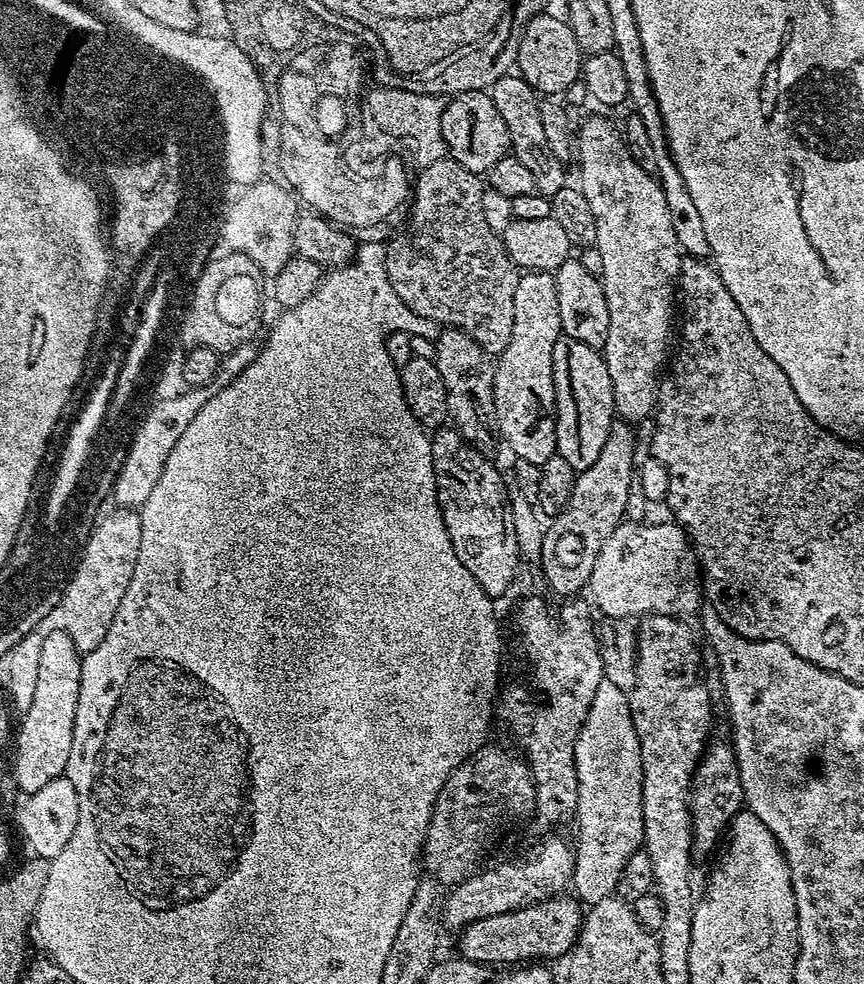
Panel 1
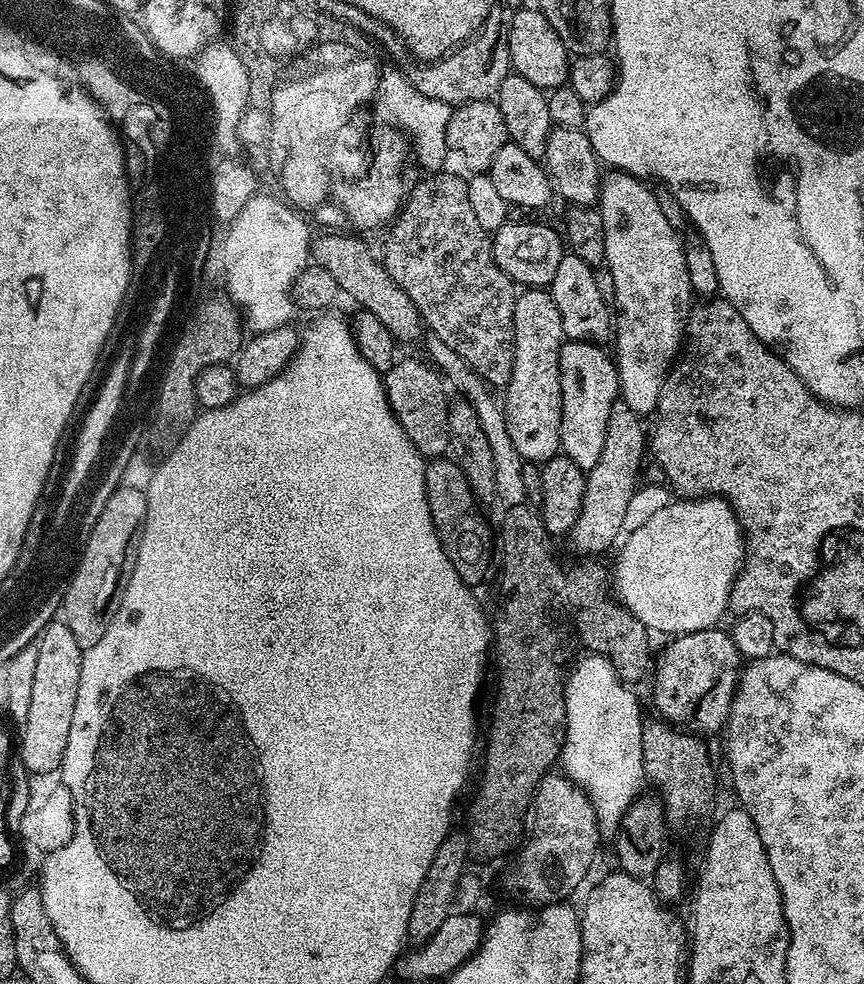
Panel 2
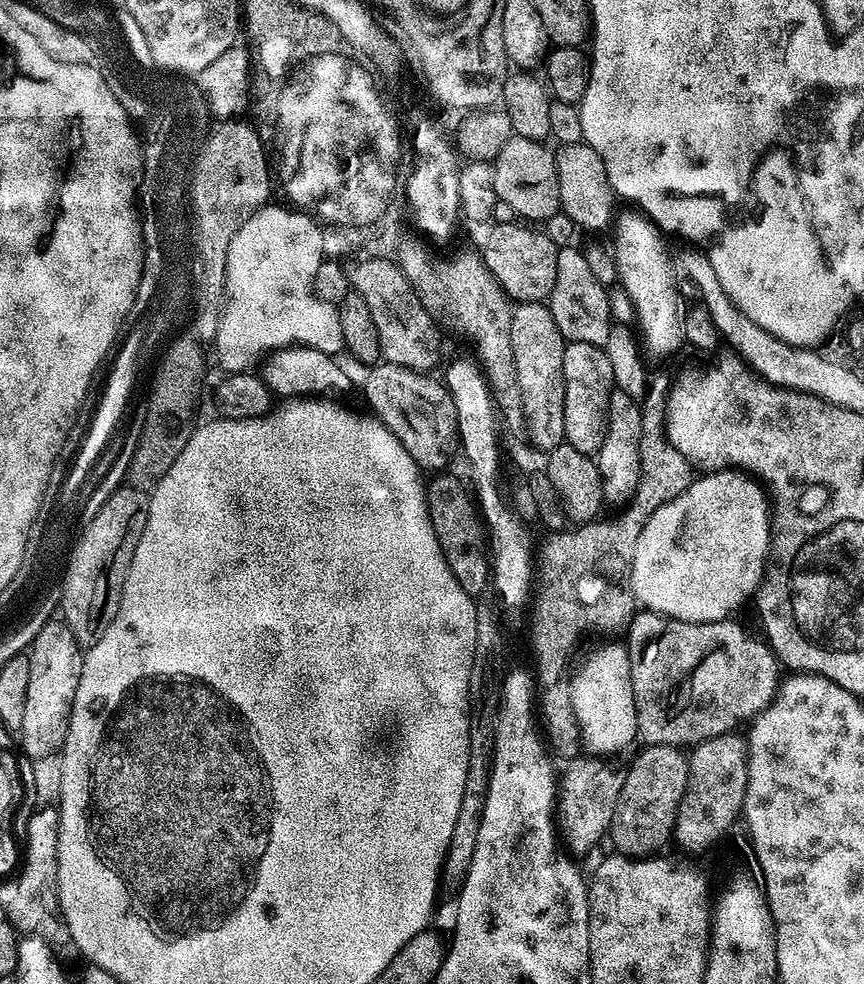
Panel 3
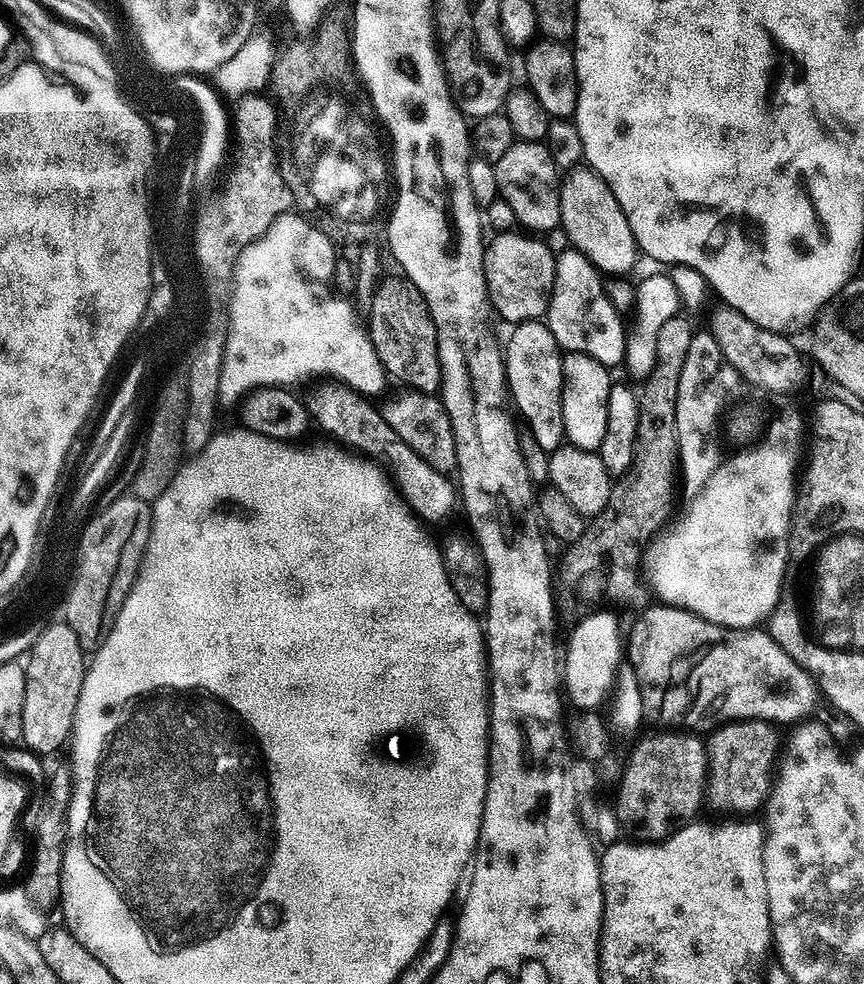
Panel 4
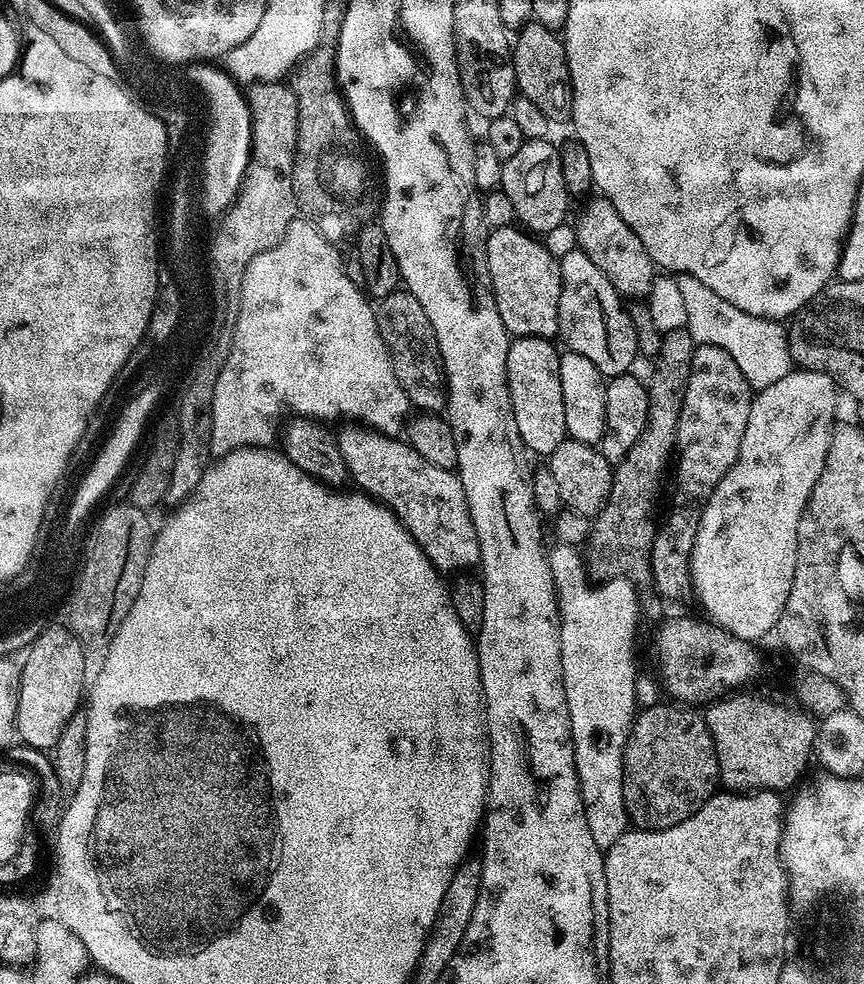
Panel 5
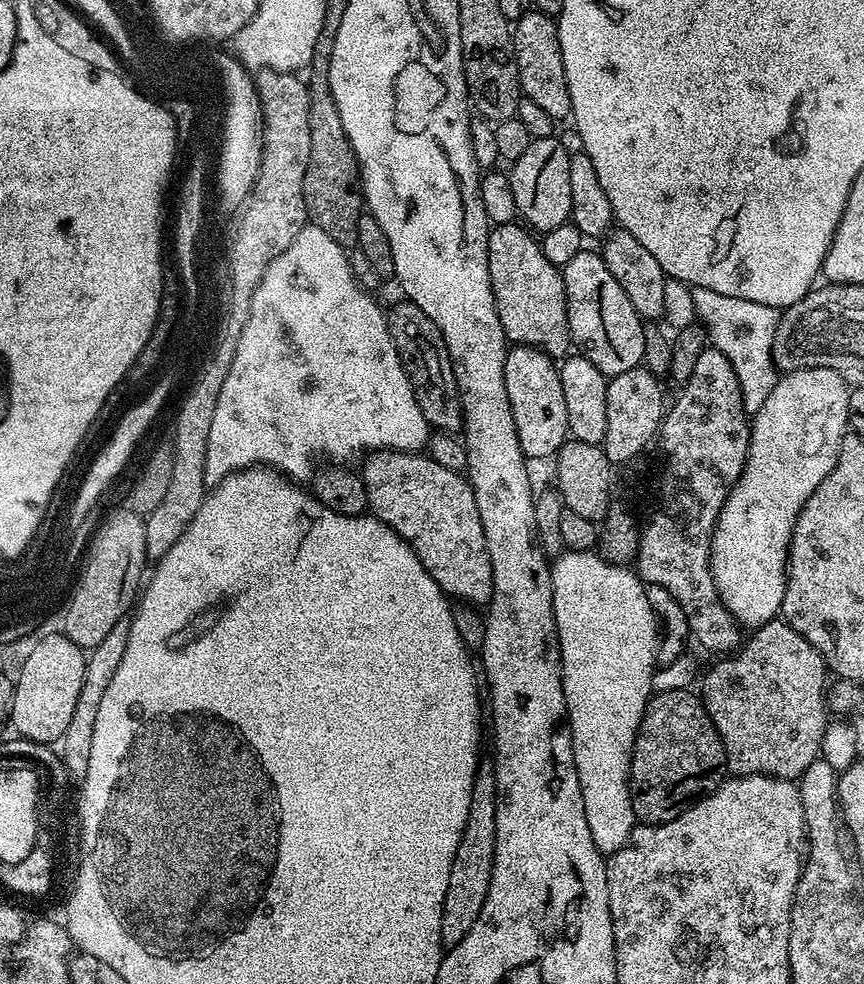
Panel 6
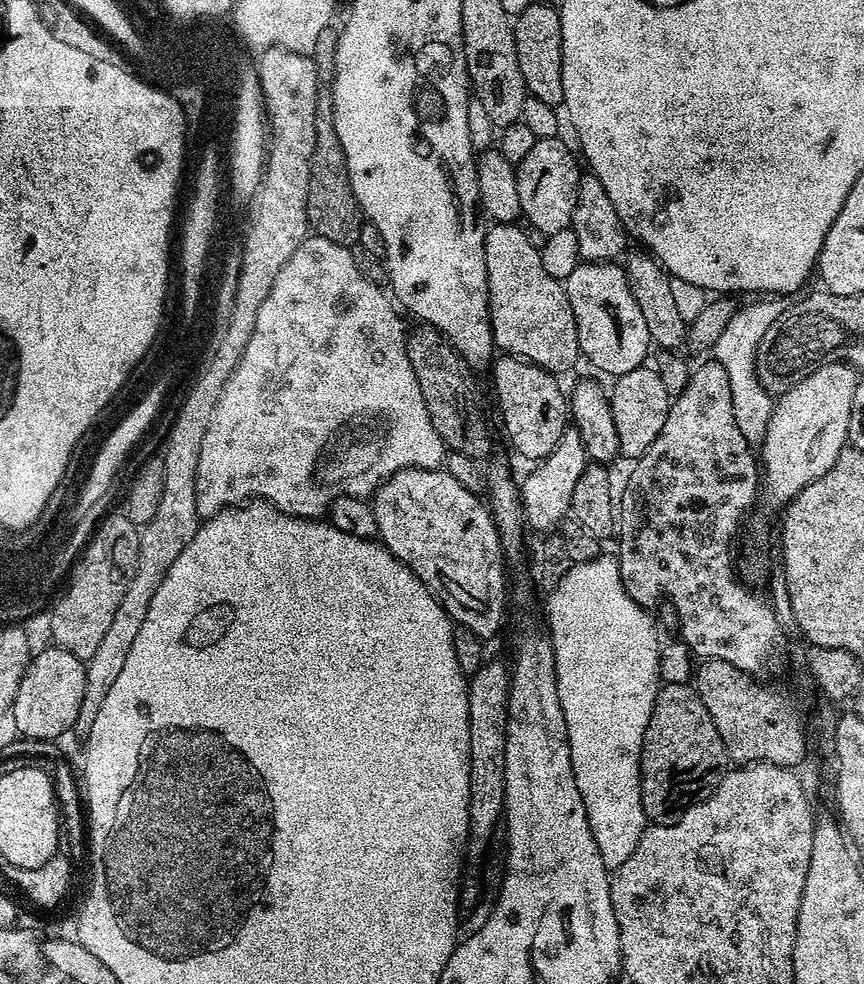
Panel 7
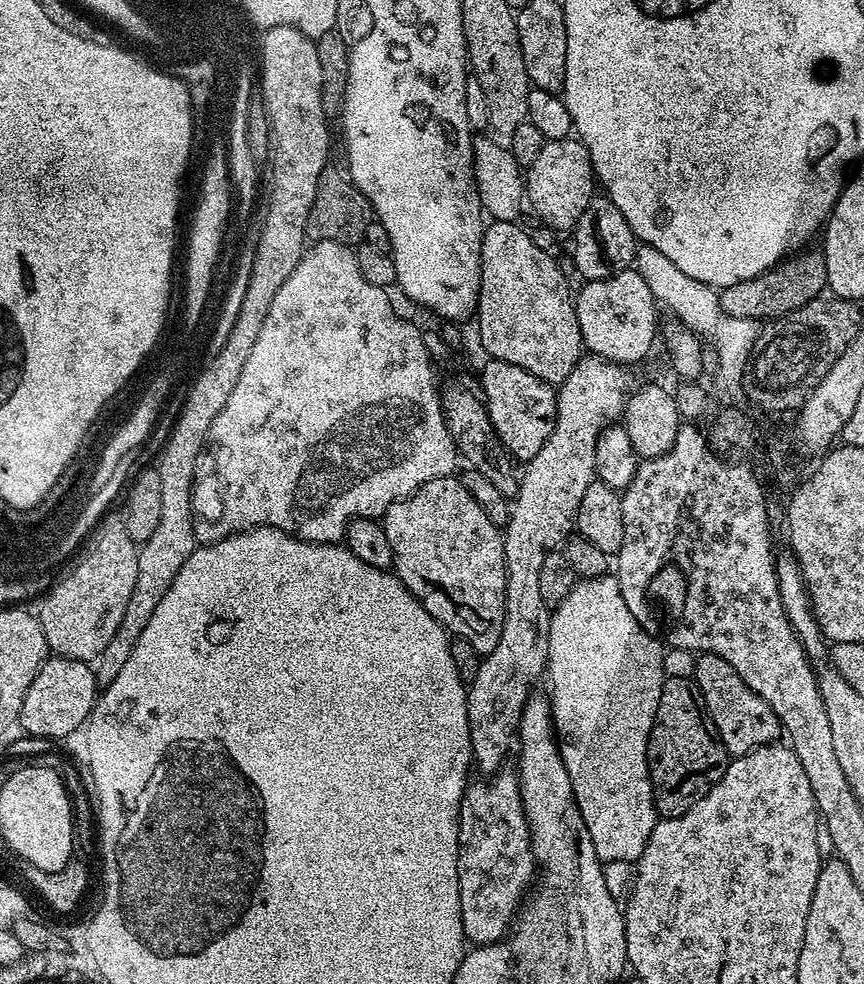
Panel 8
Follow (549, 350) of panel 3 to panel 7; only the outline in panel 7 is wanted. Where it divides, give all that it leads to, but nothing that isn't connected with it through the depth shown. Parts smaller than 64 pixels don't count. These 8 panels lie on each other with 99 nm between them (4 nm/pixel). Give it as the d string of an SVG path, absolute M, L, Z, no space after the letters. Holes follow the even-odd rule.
M507 354L491 365L491 372L509 442L531 462L544 460L560 445L570 424L570 400L565 389L560 389L559 379L537 364Z

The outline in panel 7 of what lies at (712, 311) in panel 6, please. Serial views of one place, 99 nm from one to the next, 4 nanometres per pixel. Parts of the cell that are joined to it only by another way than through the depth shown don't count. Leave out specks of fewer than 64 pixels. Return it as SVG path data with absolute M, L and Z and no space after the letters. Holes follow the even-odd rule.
M760 298L757 304L748 304L737 307L735 319L726 322L726 333L737 332L736 340L721 339L715 345L714 358L726 366L726 374L730 374L730 398L734 402L734 422L738 430L742 430L742 438L753 446L758 446L764 441L766 426L772 417L773 393L768 392L762 386L762 382L756 373L756 351L762 342L762 334L774 326L776 319L784 312L785 301L780 298Z

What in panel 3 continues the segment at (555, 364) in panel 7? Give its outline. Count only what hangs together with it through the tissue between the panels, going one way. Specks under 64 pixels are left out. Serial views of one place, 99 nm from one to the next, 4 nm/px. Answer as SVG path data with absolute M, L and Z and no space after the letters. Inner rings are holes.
M524 222L515 224L493 223L484 240L482 257L490 273L498 280L502 290L513 302L534 304L547 301L554 290L558 248L544 230L535 232L535 227Z

